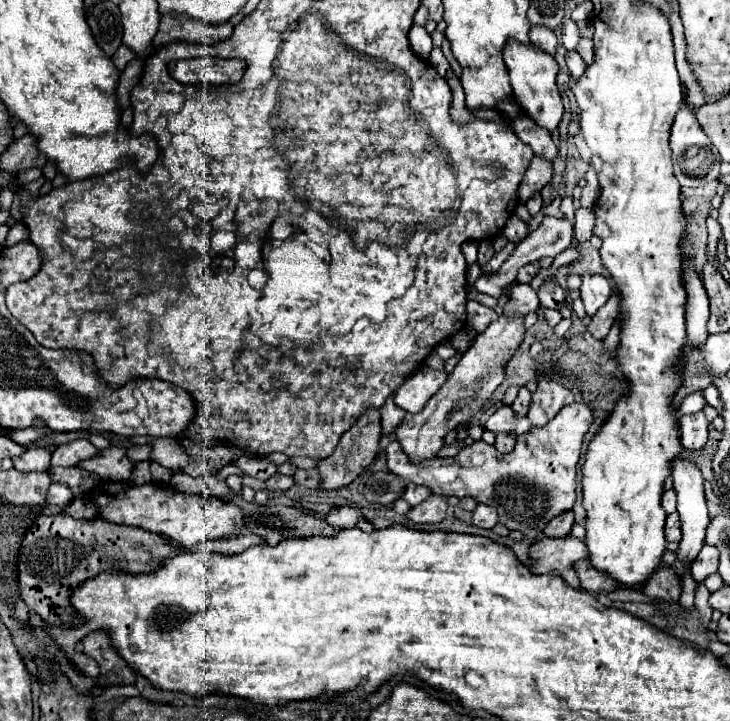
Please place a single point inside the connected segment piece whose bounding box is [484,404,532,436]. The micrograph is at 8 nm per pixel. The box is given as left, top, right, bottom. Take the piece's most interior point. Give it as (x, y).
(503, 420)

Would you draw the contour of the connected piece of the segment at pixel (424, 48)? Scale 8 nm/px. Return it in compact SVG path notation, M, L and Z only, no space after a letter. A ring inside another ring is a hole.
M412 26L412 30L410 30L410 46L412 46L414 52L418 52L418 56L428 60L428 54L432 50L432 40L430 40L428 32L422 26Z

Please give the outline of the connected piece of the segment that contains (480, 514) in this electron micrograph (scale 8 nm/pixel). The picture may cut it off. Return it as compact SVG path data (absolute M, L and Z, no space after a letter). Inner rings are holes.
M478 504L476 510L474 510L472 524L474 526L480 526L480 528L494 528L498 524L498 512L494 510L494 506Z

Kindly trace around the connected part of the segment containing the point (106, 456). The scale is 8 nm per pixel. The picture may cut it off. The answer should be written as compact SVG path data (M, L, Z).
M118 446L100 450L94 458L80 462L80 466L104 480L130 480L134 472L134 462L128 458L128 450Z

